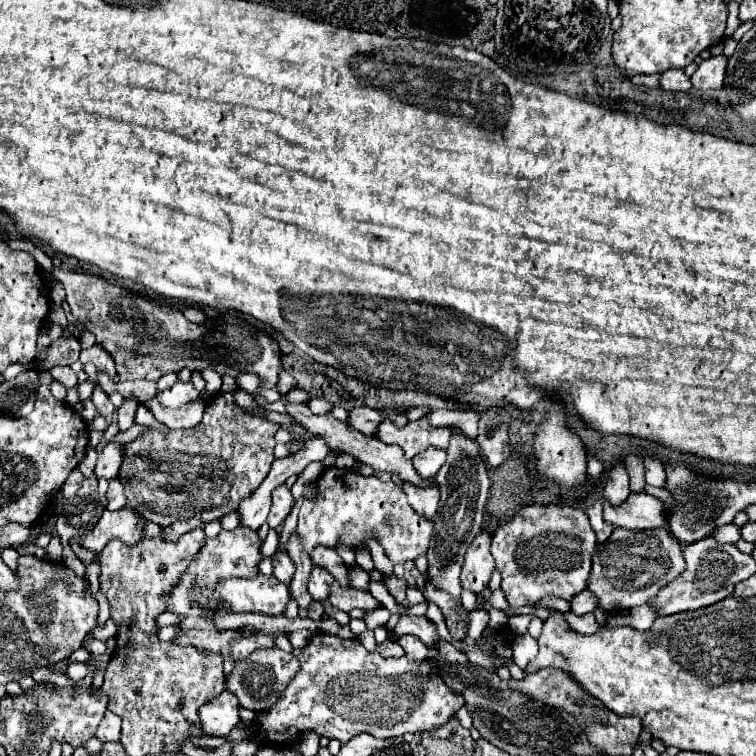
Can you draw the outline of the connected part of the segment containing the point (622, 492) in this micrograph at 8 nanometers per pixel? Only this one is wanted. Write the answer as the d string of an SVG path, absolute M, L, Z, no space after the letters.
M616 463L604 481L604 497L612 505L620 505L630 495L630 477L624 463Z

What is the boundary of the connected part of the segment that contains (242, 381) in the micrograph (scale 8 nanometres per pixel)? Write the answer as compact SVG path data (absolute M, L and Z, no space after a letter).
M240 373L238 377L236 377L236 381L238 381L238 385L244 389L244 391L248 391L248 393L260 393L260 389L258 389L258 375L254 375L254 373Z

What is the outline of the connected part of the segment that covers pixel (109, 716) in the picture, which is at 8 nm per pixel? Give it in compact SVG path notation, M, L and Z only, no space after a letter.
M106 711L98 729L96 729L96 737L106 743L106 741L120 741L120 721L118 715Z

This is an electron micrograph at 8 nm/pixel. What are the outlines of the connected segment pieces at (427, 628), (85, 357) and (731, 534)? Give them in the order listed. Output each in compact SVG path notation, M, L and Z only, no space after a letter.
M402 615L400 621L394 627L394 633L398 637L410 633L416 635L422 643L426 645L434 645L434 641L438 641L438 633L434 629L434 625L426 619L426 617L412 617L412 615Z
M94 345L90 349L82 349L80 353L80 363L94 363L96 369L106 369L110 371L110 377L114 377L116 369L114 369L114 359L110 357L110 353L106 353L100 345Z
M724 525L722 529L718 529L718 533L714 537L718 541L722 541L722 543L736 543L740 539L740 527L736 527L736 525Z

